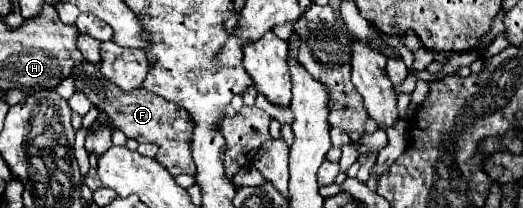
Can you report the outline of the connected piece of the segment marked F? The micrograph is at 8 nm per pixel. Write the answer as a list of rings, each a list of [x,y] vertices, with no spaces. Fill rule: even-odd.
[[[81,61],[73,67],[71,77],[75,79],[75,89],[85,93],[87,99],[109,117],[109,121],[121,129],[127,137],[137,139],[139,143],[157,143],[159,145],[159,163],[175,177],[181,173],[195,175],[195,165],[189,153],[189,137],[193,131],[193,121],[189,121],[189,113],[179,109],[179,105],[161,99],[159,95],[147,91],[145,87],[133,91],[121,91],[115,83],[101,75],[99,63]],[[183,119],[183,127],[177,127],[175,121]]]

